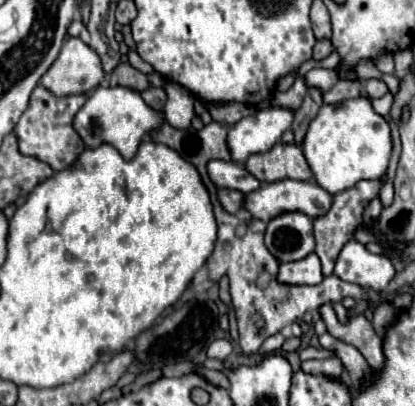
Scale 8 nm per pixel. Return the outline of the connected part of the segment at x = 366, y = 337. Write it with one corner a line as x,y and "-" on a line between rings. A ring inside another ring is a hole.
323,305
319,309
325,325
327,325
327,331
345,341
345,343
351,343
355,345
363,357
367,359
369,367
379,375
385,367
385,353
383,353
383,339
373,331
373,325
365,319
365,315
355,315
347,325
341,325
339,319
335,317
335,311
331,305

